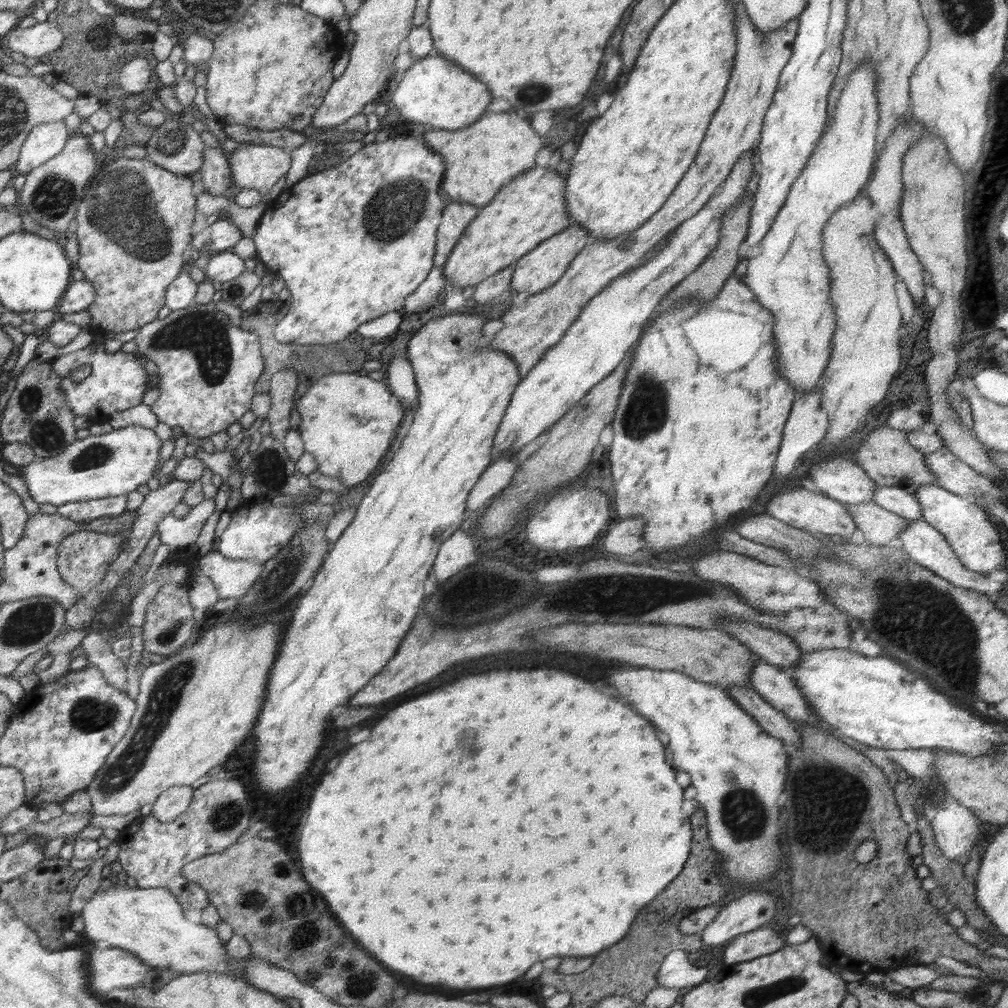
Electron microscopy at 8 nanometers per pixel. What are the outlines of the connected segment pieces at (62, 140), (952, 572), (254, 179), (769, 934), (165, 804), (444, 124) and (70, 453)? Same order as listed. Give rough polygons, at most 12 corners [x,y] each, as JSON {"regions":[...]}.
{"regions":[[[46,122],[26,138],[13,172],[30,173],[60,154],[64,122]],[[908,520],[894,544],[953,586],[996,597],[1003,583],[964,568],[944,535]],[[239,143],[227,155],[235,185],[263,202],[290,170],[289,150]],[[767,927],[732,939],[724,965],[748,963],[787,942]],[[173,786],[153,802],[150,815],[174,820],[188,808],[192,786]],[[442,56],[397,74],[407,120],[462,130],[491,109],[484,82]],[[154,429],[77,438],[19,473],[34,502],[128,495],[158,462]]]}

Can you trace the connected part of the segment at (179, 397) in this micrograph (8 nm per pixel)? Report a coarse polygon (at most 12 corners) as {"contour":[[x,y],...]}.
{"contour":[[214,302],[139,328],[159,422],[202,439],[251,410],[258,332]]}

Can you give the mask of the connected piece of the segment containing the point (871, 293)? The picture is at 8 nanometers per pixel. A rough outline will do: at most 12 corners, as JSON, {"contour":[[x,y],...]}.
{"contour":[[859,193],[821,234],[836,328],[822,458],[898,368],[896,275]]}

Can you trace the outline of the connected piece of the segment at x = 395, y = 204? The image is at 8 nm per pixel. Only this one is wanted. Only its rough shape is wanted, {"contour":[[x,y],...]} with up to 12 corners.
{"contour":[[369,143],[268,202],[252,236],[330,344],[432,269],[444,158]]}

